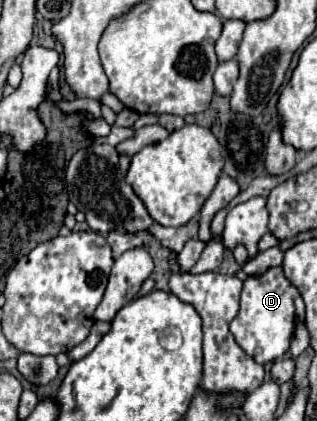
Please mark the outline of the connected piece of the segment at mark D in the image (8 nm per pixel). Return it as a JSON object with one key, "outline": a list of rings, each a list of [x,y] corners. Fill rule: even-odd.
{"outline":[[[270,268],[266,274],[250,276],[244,282],[240,310],[230,322],[230,332],[236,338],[236,344],[258,364],[280,360],[288,348],[294,334],[294,298],[298,290],[282,276],[282,268]]]}

